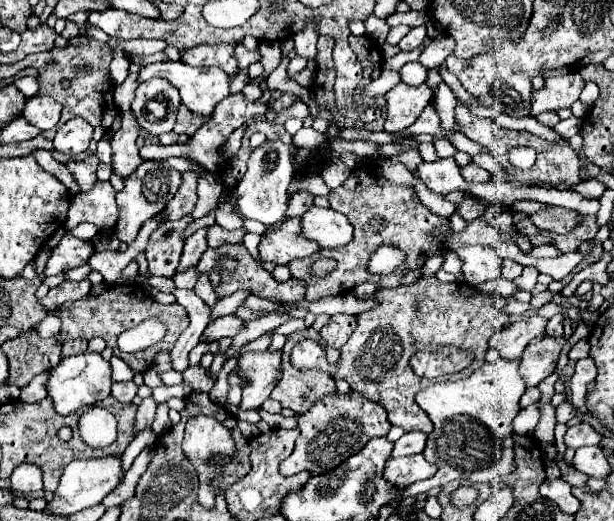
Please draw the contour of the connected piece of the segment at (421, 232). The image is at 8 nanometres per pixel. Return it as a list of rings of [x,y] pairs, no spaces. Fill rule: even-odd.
[[[363,165],[359,169],[355,169],[347,181],[333,189],[329,193],[329,203],[333,209],[337,209],[339,213],[347,215],[349,223],[355,227],[353,233],[353,241],[345,247],[337,247],[337,249],[323,249],[317,251],[315,255],[307,257],[307,259],[295,259],[291,261],[287,267],[291,269],[291,277],[301,279],[307,283],[307,301],[317,301],[323,297],[333,297],[339,293],[347,293],[351,291],[355,285],[365,283],[365,281],[375,281],[379,288],[393,288],[400,285],[401,277],[408,271],[413,269],[421,269],[425,259],[429,255],[445,255],[449,251],[449,237],[451,237],[451,223],[447,217],[439,217],[433,215],[417,197],[413,187],[405,187],[405,185],[393,185],[391,181],[387,181],[377,169],[375,165]],[[437,227],[447,227],[441,235],[433,237],[431,231]],[[385,243],[393,243],[397,247],[401,247],[407,253],[407,265],[398,272],[387,277],[379,277],[379,275],[371,275],[367,273],[367,261],[369,255]],[[319,257],[333,257],[337,259],[337,269],[319,279],[313,277],[309,271],[309,265],[319,259]]]

